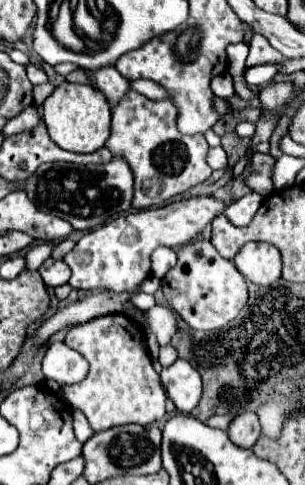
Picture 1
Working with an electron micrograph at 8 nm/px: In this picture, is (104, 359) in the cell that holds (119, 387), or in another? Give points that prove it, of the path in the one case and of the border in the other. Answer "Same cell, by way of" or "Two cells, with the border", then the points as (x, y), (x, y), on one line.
Same cell, by way of (114, 372)

